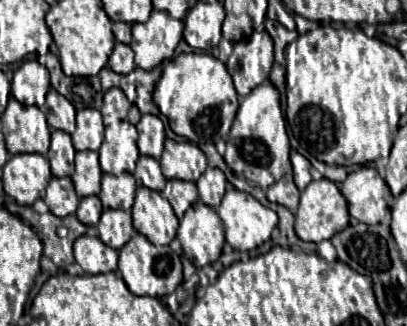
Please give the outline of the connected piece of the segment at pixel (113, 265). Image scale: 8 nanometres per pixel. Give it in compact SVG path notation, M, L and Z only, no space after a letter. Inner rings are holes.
M80 236L74 242L74 258L86 274L102 274L118 268L118 252L100 238Z

